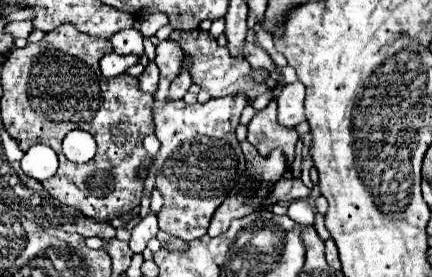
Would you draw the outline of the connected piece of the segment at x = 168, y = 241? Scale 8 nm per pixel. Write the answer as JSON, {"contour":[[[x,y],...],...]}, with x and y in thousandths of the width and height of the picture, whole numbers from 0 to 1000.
{"contour":[[[366,834],[361,863],[366,863],[366,870],[375,877],[375,892],[389,899],[389,906],[426,906],[426,899],[435,899],[435,877],[431,877],[431,870],[421,870],[421,863],[403,856],[403,848],[389,848],[389,841],[380,841],[380,834]]]}

